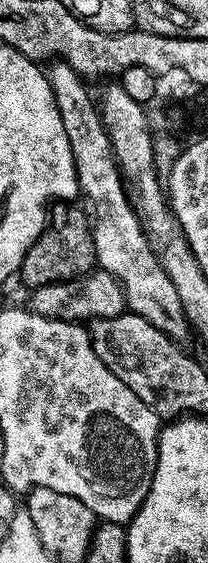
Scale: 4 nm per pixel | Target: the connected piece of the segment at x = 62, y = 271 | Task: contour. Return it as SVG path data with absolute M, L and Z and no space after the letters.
M59 199L50 206L47 223L41 235L33 243L33 247L29 247L17 274L18 280L23 280L28 290L45 287L45 283L71 281L75 277L84 277L86 273L96 268L91 222L84 206L75 204L79 203Z

